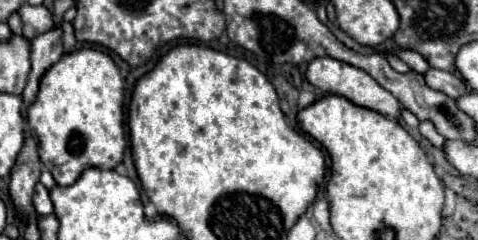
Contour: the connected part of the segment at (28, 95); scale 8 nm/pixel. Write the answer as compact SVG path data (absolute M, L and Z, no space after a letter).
M51 28L49 32L37 36L31 40L31 72L25 84L25 90L21 94L23 108L21 116L27 120L27 108L35 102L39 80L41 76L63 56L63 44L61 44L61 28Z

